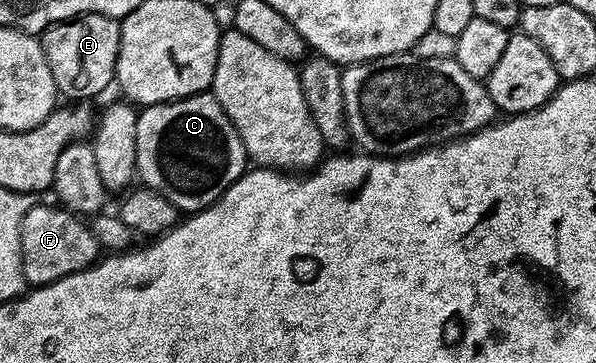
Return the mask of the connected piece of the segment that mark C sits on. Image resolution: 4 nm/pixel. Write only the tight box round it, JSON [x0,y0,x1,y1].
[136,93,248,213]

